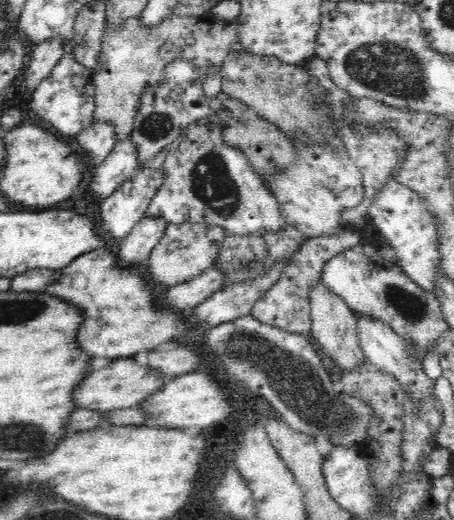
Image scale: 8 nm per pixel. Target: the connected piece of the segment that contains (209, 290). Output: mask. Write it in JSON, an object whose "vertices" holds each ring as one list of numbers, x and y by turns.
{"vertices":[[213,266,187,282,169,287,162,293,161,302,174,310,187,312,195,305,201,304,211,294,221,290,223,283,223,271]]}

